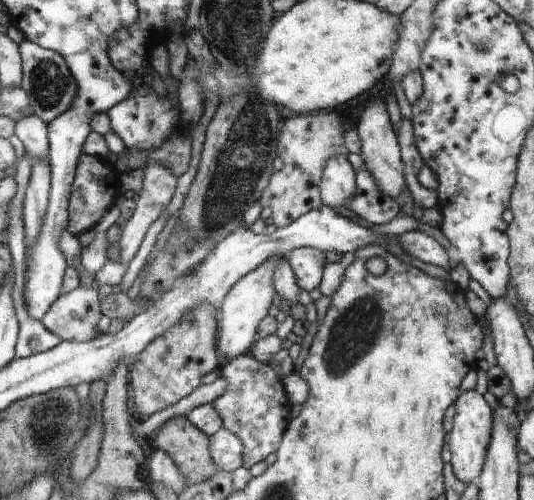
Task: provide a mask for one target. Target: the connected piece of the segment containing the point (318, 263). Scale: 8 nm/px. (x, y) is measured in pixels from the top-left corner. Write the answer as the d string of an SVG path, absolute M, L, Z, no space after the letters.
M302 246L288 253L287 260L302 290L310 292L319 286L327 262L325 252Z

